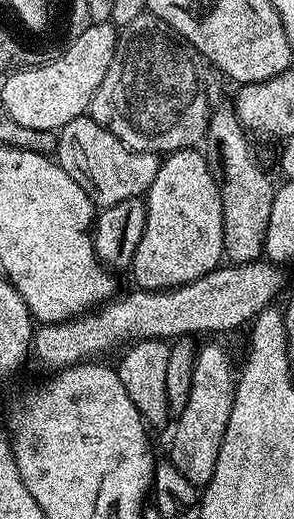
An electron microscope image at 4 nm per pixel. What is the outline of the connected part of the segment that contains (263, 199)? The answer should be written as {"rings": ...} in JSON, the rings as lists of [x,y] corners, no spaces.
{"rings":[[[223,100],[216,106],[219,107],[210,111],[207,120],[205,153],[213,163],[219,179],[223,205],[223,253],[235,264],[253,262],[263,254],[265,236],[269,232],[269,211],[273,208],[277,186],[271,183],[262,164],[255,159],[251,151],[252,139],[248,131],[244,130],[234,105]]]}

